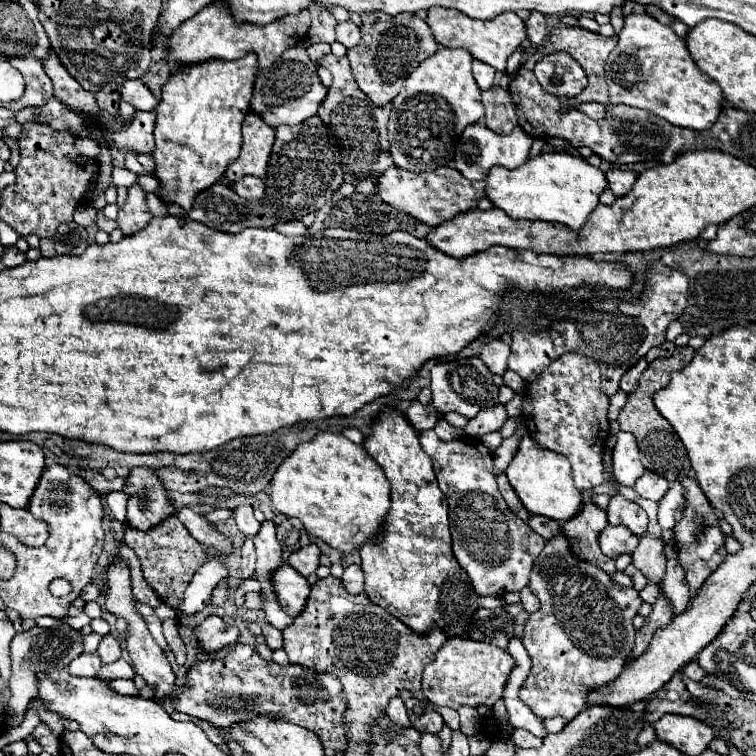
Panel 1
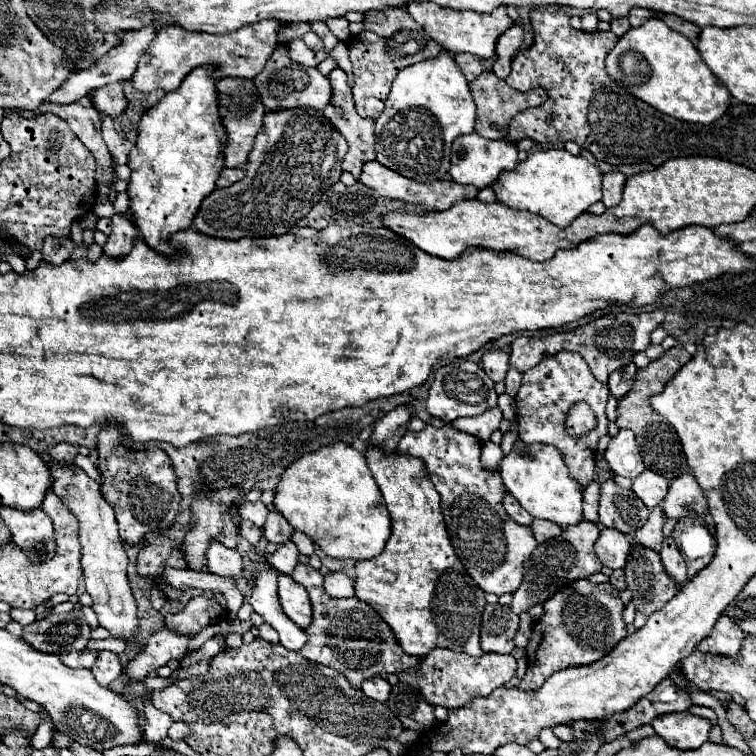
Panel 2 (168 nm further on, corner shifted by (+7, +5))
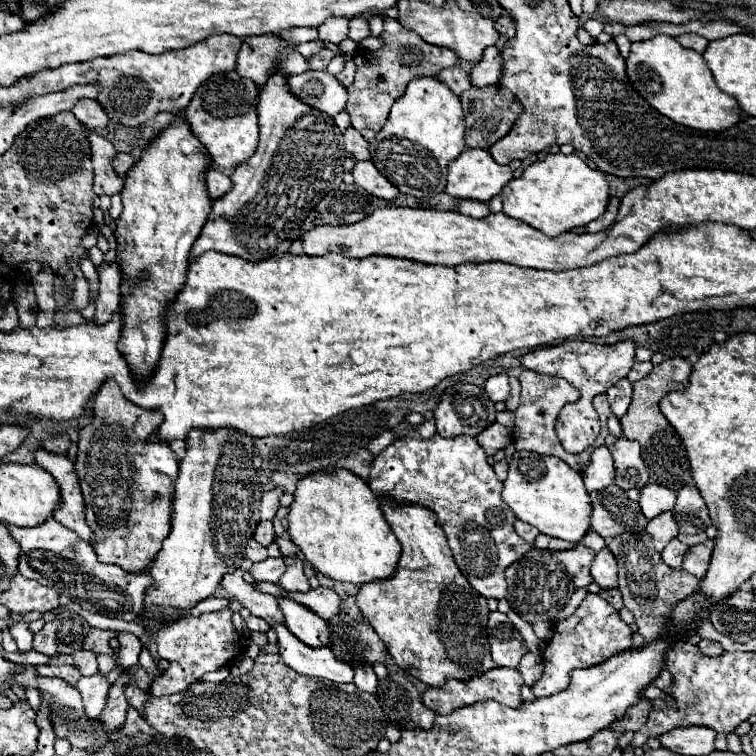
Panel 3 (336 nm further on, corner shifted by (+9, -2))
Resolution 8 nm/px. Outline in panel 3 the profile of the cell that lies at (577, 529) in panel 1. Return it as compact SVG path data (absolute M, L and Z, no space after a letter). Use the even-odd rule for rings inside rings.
M578 542L570 550L538 550L532 548L528 554L524 554L518 562L514 562L506 570L506 580L508 580L508 596L506 600L510 602L510 608L516 614L540 614L540 620L552 620L572 598L572 594L588 586L592 582L590 576L590 564L594 560L594 550Z

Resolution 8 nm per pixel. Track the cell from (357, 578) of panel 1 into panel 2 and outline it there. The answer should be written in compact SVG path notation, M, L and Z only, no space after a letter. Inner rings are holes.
M336 571L336 573L328 573L324 577L324 589L330 597L354 597L354 581L342 573L342 571Z

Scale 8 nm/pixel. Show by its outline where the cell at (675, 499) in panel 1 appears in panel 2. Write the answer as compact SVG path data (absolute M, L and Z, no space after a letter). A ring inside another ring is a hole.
M682 475L672 481L670 493L662 503L666 517L702 517L708 511L706 497L692 475Z

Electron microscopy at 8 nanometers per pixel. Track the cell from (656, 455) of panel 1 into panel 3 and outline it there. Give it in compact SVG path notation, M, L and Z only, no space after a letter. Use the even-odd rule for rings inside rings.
M670 358L666 362L656 364L654 370L646 378L642 378L642 380L638 380L634 384L634 396L632 396L630 408L620 418L624 436L630 438L630 440L638 440L640 446L642 446L642 460L644 460L648 472L650 472L650 482L668 486L670 490L680 490L684 484L692 482L692 476L688 472L688 458L686 458L684 444L682 444L680 436L678 436L678 432L662 416L662 412L658 408L658 402L668 392L686 388L690 370L692 370L692 366L684 358Z

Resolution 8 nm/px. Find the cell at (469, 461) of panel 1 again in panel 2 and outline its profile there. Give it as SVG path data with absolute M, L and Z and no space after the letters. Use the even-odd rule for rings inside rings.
M426 425L422 431L408 431L400 439L396 453L424 461L426 473L440 493L446 529L458 559L480 589L504 595L518 589L524 573L524 561L536 549L538 541L534 539L530 527L516 525L516 521L508 517L502 505L506 489L500 469L486 469L480 463L480 449L482 443L476 437L454 429L452 425L444 425L442 429Z

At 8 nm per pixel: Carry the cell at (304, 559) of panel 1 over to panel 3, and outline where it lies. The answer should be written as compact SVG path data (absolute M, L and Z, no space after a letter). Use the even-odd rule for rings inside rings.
M278 556L278 558L266 558L262 562L252 564L250 574L254 576L256 582L274 582L276 584L280 580L280 576L284 574L284 568L286 568L286 564L284 564L282 556Z

